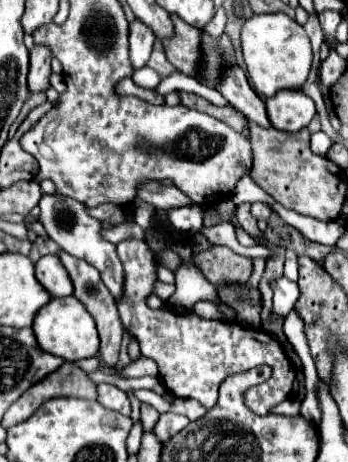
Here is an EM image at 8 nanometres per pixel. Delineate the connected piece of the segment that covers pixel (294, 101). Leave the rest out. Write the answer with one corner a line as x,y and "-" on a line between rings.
295,89
295,93
277,93
267,99
267,117
279,131
295,133
309,125
315,115
315,103

